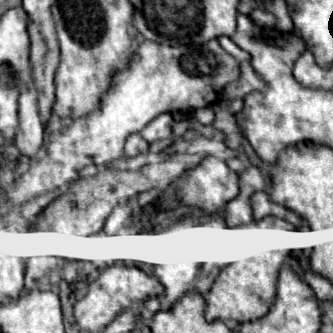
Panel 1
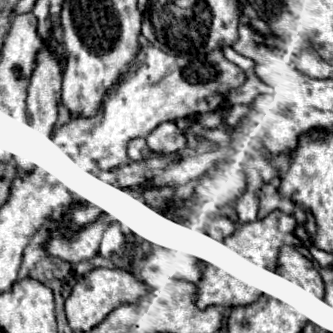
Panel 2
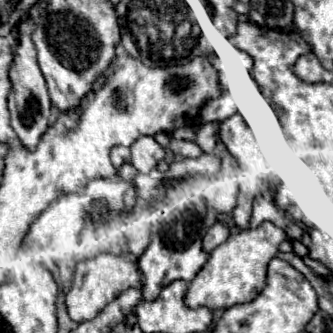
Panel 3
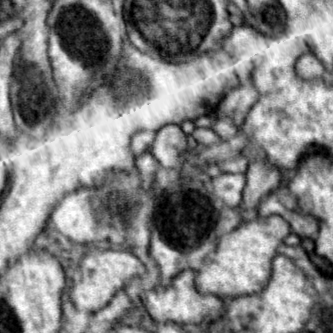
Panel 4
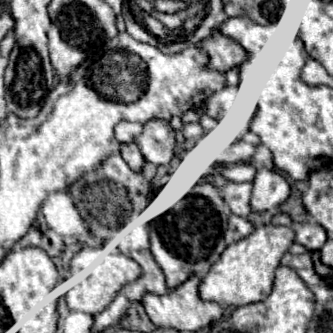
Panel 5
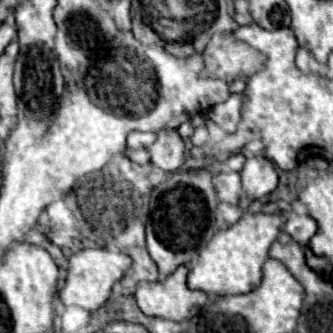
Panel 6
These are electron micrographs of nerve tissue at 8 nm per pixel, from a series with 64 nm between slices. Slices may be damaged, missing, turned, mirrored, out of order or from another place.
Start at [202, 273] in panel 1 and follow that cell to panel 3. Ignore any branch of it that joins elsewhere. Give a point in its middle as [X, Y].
[218, 234]

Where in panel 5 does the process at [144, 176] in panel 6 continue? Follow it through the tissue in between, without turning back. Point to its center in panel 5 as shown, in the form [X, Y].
[113, 204]

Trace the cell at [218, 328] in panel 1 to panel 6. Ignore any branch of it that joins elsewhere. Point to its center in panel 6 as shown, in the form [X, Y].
[171, 299]

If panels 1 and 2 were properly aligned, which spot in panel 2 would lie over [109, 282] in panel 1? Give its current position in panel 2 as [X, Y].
[100, 284]

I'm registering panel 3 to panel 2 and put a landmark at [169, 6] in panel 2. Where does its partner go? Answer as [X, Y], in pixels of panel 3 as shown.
[155, 17]

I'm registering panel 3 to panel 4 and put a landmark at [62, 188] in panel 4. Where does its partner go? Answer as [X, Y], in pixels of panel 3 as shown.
[45, 196]

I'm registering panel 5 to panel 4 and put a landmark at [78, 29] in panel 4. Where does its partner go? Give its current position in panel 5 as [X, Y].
[76, 22]

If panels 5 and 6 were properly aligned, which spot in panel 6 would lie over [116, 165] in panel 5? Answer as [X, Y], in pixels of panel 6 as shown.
[123, 171]

